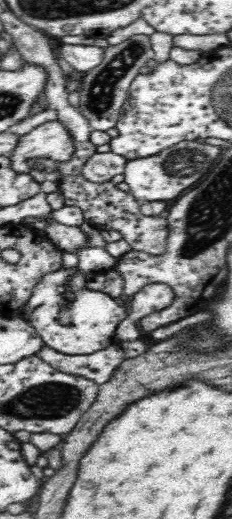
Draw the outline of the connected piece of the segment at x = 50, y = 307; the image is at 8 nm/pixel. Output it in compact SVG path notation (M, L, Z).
M88 289L83 290L83 295L71 303L73 317L69 325L59 323L59 311L61 305L57 305L55 301L47 301L29 315L29 321L45 346L65 355L91 355L95 351L107 349L118 341L116 329L128 317L125 307L121 307L115 299L102 291Z

